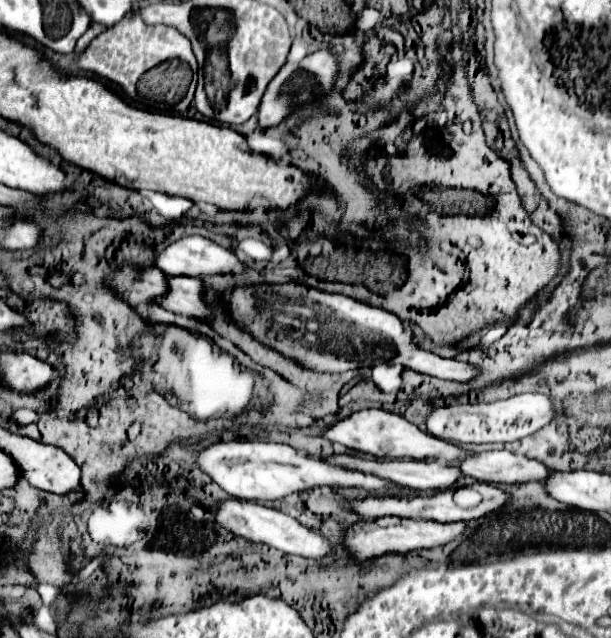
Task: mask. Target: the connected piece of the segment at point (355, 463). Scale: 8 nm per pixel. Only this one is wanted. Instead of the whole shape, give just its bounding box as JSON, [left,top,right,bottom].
[320,453,462,491]

